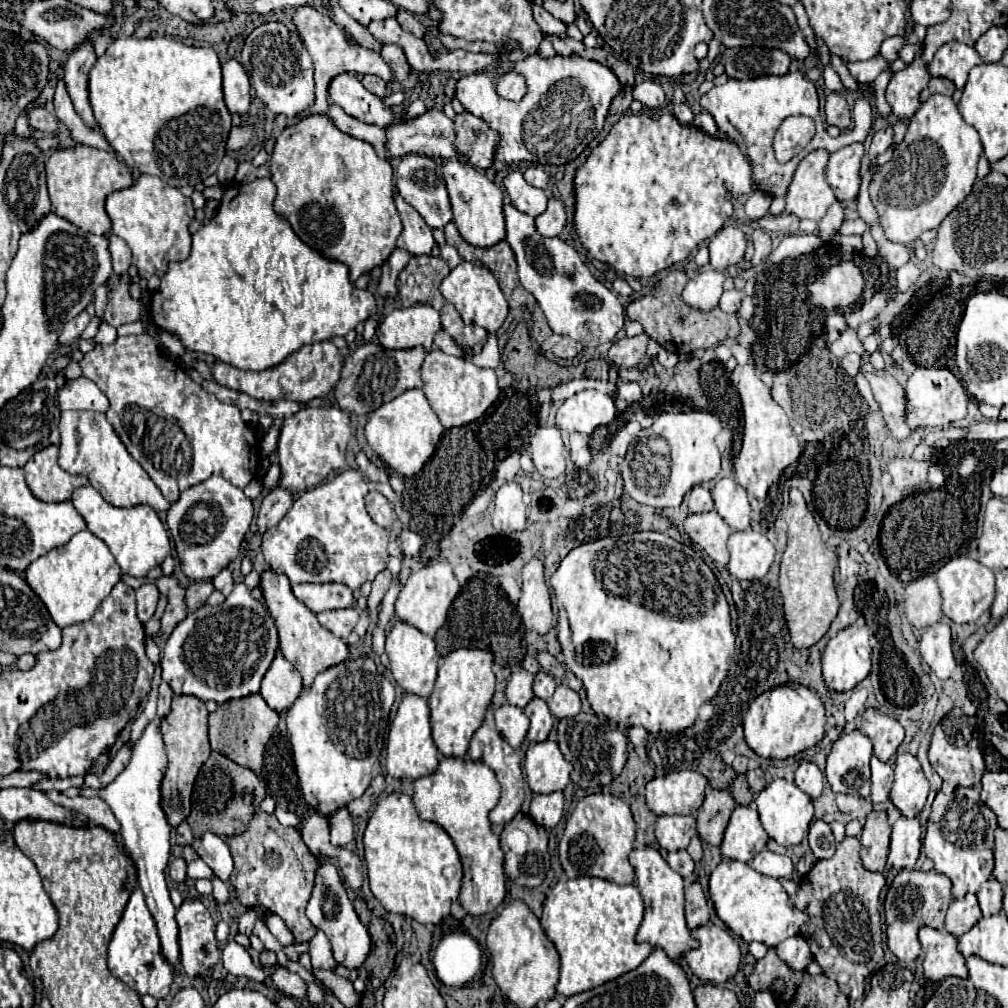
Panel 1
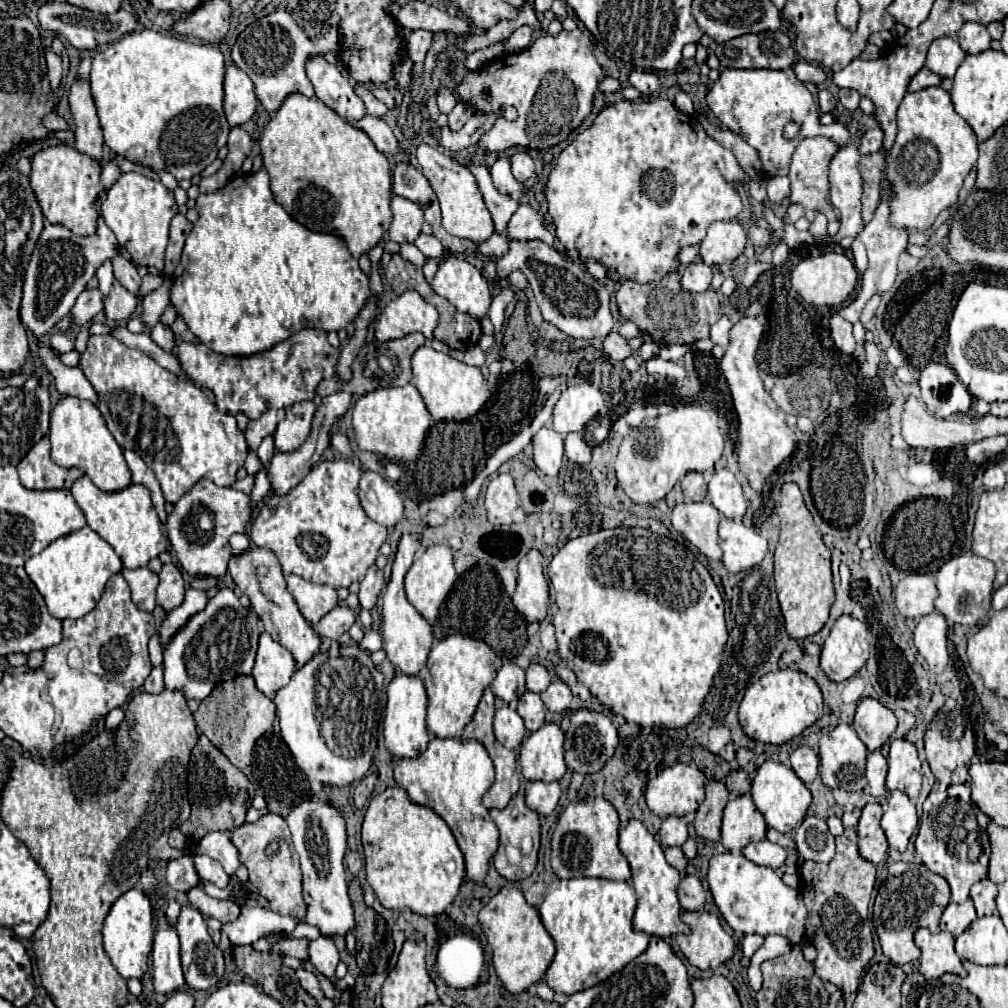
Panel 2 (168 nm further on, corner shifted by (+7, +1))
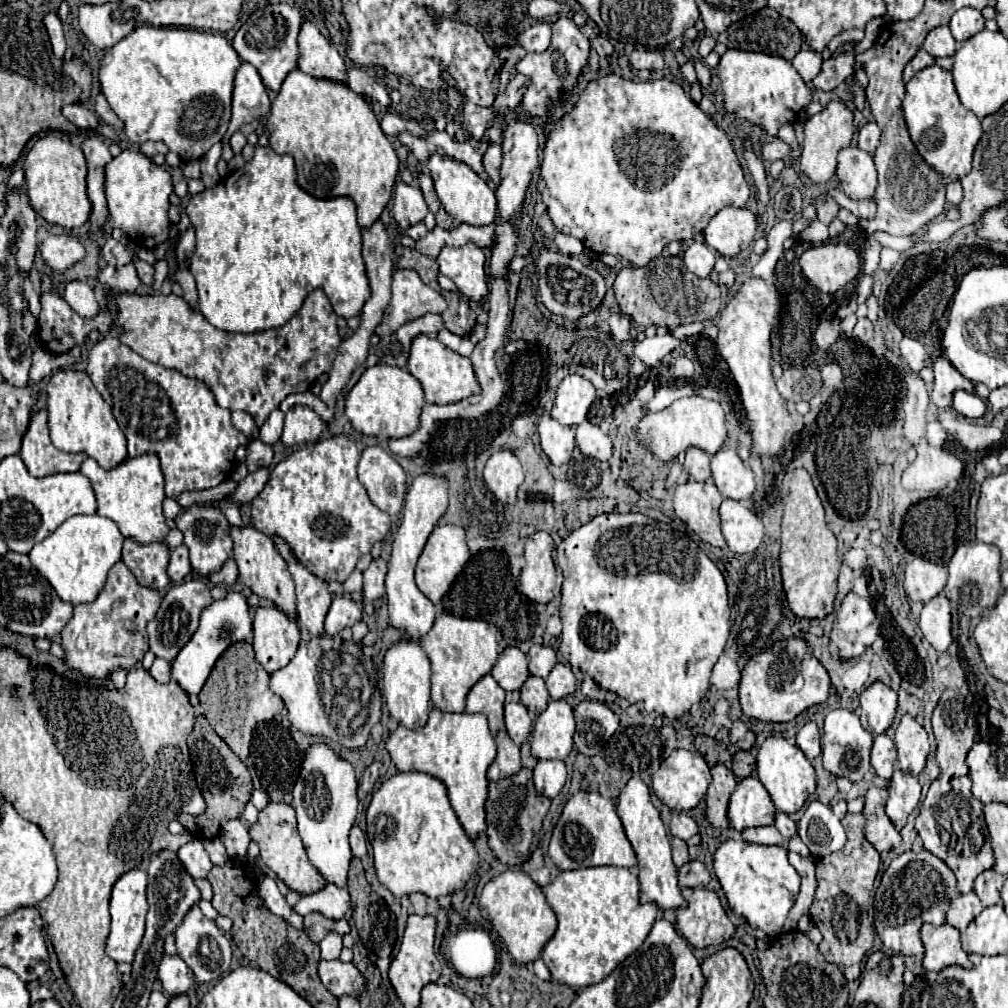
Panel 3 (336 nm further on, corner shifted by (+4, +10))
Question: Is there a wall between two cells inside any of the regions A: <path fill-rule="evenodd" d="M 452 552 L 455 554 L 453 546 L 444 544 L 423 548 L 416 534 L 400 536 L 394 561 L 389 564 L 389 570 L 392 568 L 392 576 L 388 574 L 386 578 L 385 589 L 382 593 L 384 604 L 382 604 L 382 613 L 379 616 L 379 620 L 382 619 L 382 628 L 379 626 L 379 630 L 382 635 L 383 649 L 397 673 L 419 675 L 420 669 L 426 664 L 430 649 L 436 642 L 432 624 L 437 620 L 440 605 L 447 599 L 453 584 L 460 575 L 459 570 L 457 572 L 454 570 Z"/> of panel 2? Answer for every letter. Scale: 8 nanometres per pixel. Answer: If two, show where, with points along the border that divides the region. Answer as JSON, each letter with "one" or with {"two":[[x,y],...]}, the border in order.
{"A":{"two":[[422,547],[405,573],[403,584],[405,597],[432,623]]}}

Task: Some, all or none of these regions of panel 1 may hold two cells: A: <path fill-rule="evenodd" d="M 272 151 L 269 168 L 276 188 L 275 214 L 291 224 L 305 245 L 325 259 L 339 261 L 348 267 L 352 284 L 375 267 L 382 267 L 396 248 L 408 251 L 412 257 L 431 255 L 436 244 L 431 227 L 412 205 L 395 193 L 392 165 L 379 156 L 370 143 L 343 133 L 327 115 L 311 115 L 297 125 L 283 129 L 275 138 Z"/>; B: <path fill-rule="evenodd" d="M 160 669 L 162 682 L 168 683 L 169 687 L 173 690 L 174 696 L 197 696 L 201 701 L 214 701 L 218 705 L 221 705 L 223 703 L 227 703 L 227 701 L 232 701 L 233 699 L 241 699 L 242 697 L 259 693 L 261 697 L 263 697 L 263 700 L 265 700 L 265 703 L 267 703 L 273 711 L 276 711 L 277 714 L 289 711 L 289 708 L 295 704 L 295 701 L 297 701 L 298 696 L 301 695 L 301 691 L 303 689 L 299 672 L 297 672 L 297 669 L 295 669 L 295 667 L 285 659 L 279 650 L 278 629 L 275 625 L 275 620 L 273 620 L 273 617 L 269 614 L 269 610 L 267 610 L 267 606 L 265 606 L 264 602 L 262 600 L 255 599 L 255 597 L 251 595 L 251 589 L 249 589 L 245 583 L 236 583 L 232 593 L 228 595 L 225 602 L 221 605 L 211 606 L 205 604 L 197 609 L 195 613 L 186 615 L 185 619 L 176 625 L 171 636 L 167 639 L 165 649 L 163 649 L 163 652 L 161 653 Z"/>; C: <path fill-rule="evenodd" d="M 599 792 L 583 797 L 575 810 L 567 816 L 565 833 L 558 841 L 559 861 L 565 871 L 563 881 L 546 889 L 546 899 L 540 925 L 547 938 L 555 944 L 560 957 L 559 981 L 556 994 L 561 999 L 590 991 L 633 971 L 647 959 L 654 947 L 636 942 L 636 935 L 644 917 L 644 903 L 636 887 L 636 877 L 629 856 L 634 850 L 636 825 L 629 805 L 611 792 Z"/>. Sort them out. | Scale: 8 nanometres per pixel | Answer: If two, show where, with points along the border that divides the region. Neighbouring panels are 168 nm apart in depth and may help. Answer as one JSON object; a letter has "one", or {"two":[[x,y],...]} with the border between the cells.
{"A":{"two":[[395,193],[393,201],[401,222],[401,231],[396,239],[396,247]]},"B":{"two":[[279,652],[274,656],[264,673],[259,683],[259,692]]},"C":{"two":[[565,878],[599,876],[616,884],[634,883]]}}

